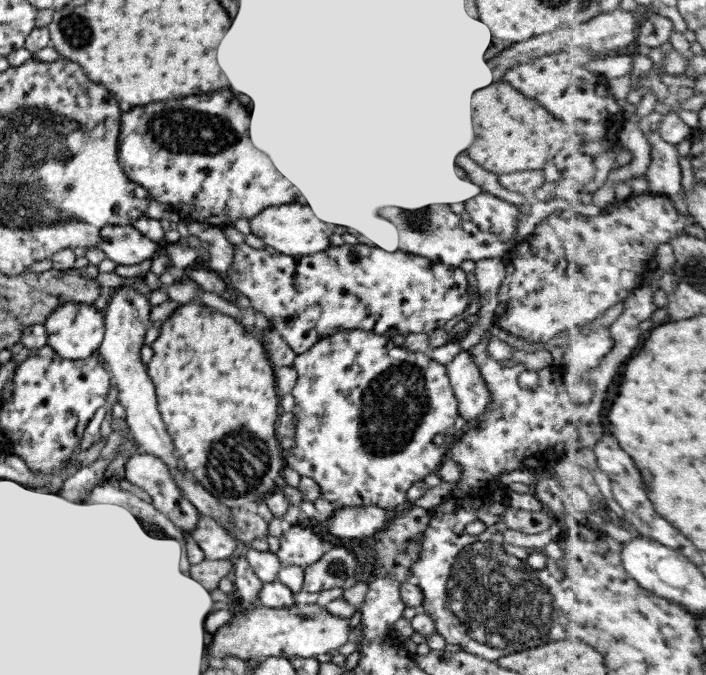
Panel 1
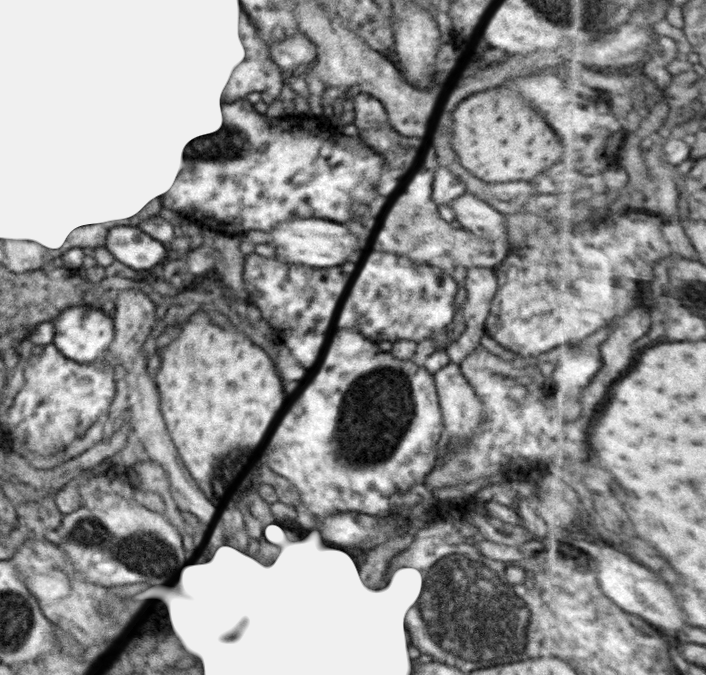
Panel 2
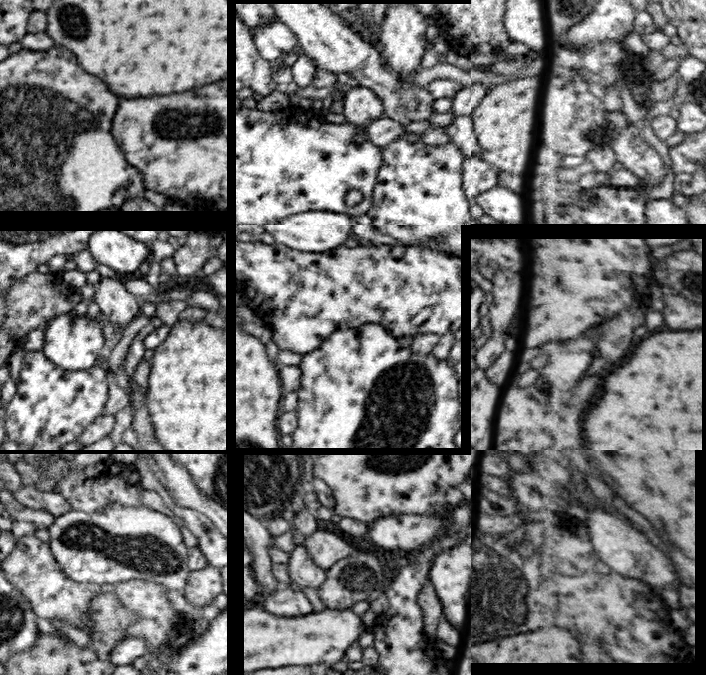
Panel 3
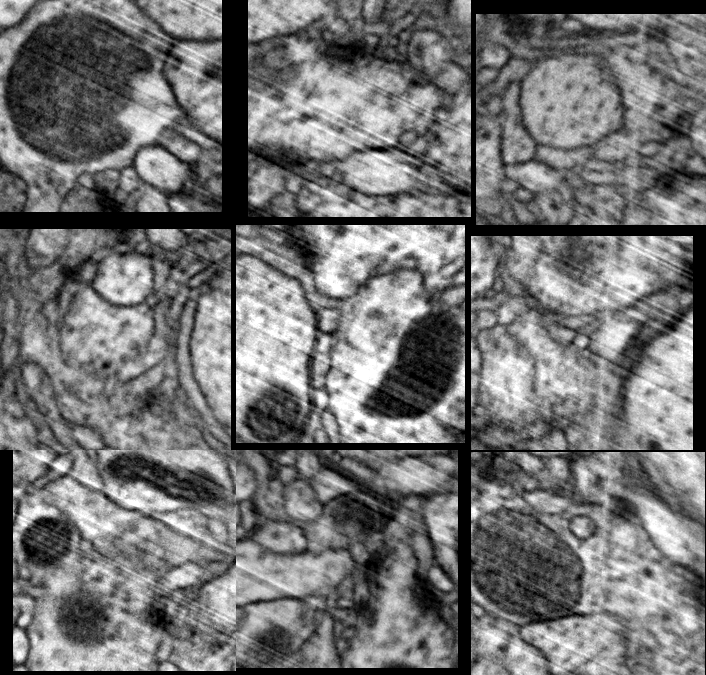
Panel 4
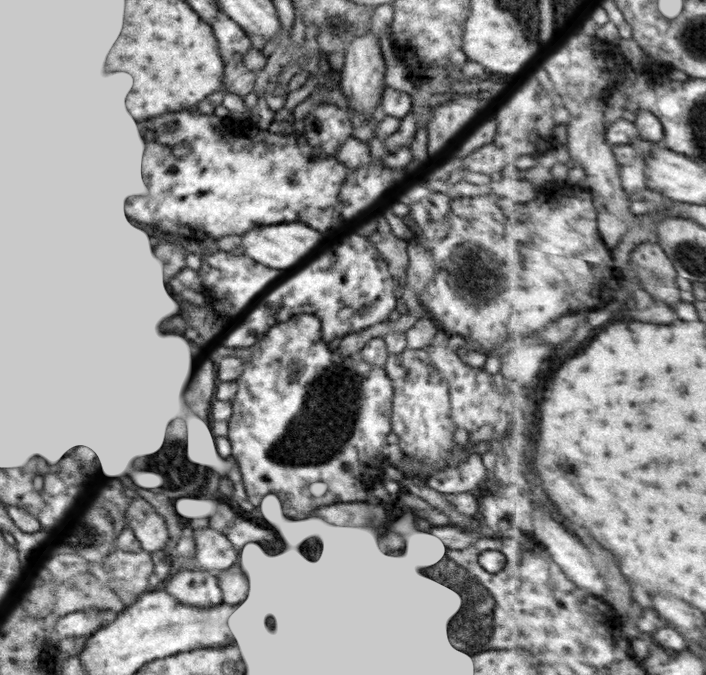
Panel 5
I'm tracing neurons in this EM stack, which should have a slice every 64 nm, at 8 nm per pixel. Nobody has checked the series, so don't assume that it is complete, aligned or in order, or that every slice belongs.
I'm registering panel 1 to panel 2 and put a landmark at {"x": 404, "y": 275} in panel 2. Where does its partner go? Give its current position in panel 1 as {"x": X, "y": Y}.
{"x": 415, "y": 269}

